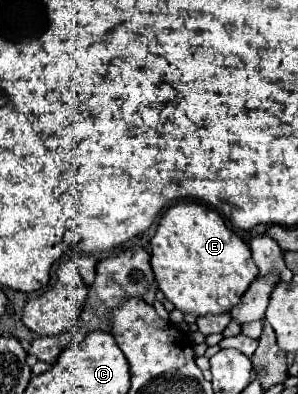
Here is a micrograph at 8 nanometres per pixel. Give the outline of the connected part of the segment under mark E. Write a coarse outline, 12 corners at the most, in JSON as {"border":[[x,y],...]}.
{"border":[[177,202],[151,238],[165,298],[231,312],[259,274],[213,208]]}

